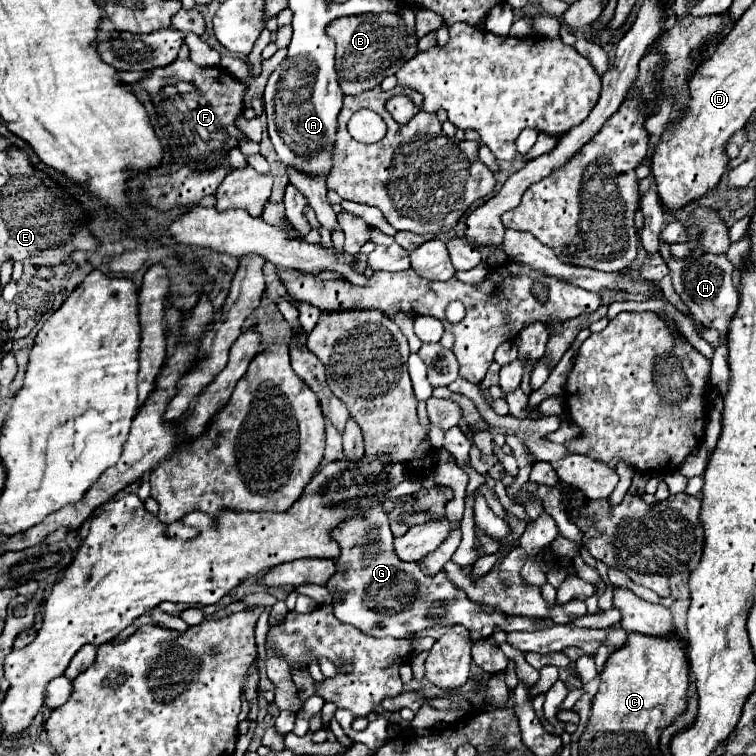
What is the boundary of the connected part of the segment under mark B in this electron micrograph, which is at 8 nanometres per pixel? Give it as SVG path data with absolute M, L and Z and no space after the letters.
M359 14L343 16L327 28L329 38L335 40L337 56L335 70L343 94L363 94L375 88L385 76L395 74L411 54L417 54L417 38L409 32L397 14Z

